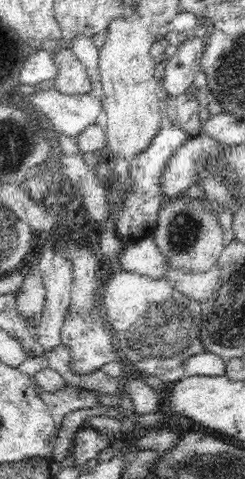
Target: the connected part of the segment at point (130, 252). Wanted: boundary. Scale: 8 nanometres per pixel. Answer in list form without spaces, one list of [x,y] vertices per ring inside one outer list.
[[[153,235],[125,242],[123,254],[116,261],[117,269],[152,279],[163,278],[171,267],[158,246]]]

